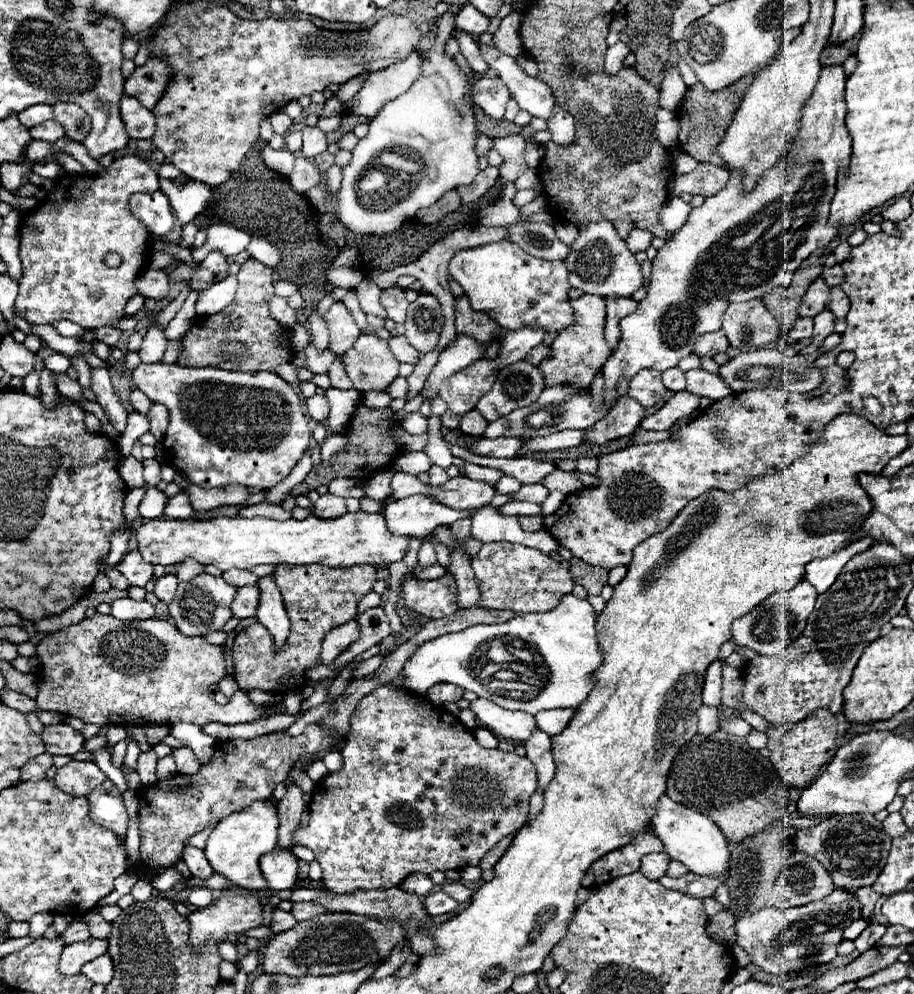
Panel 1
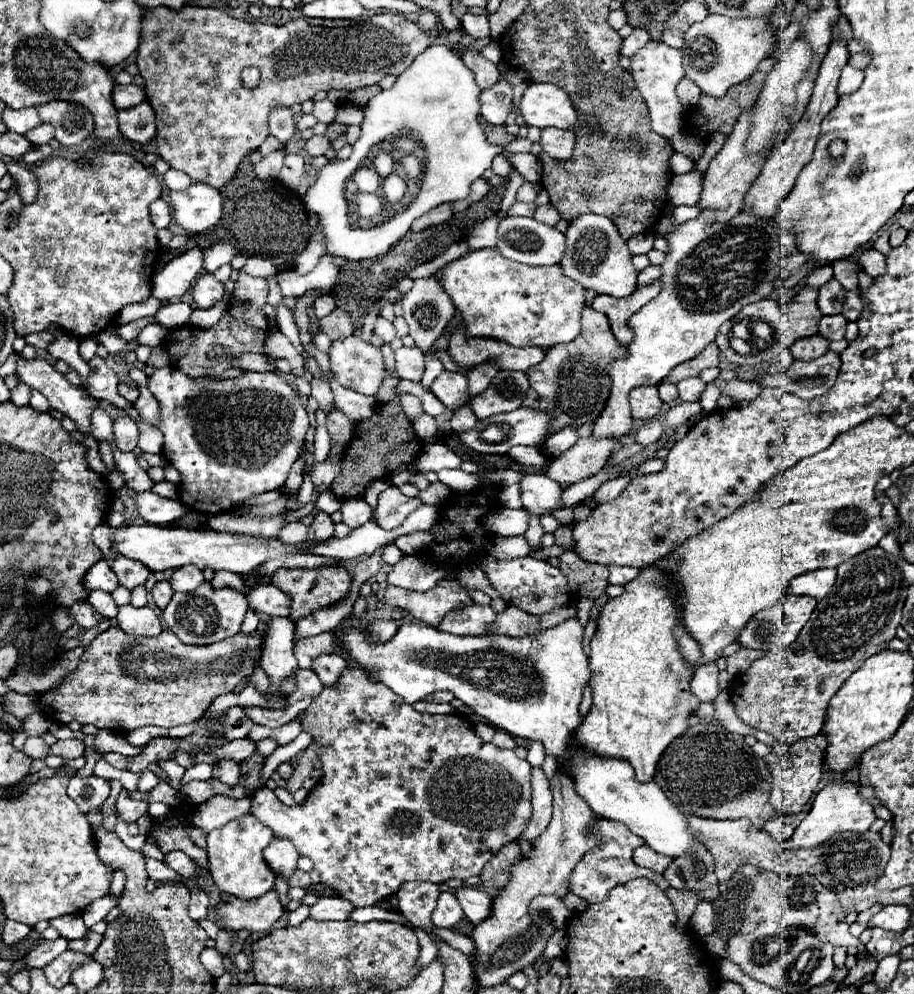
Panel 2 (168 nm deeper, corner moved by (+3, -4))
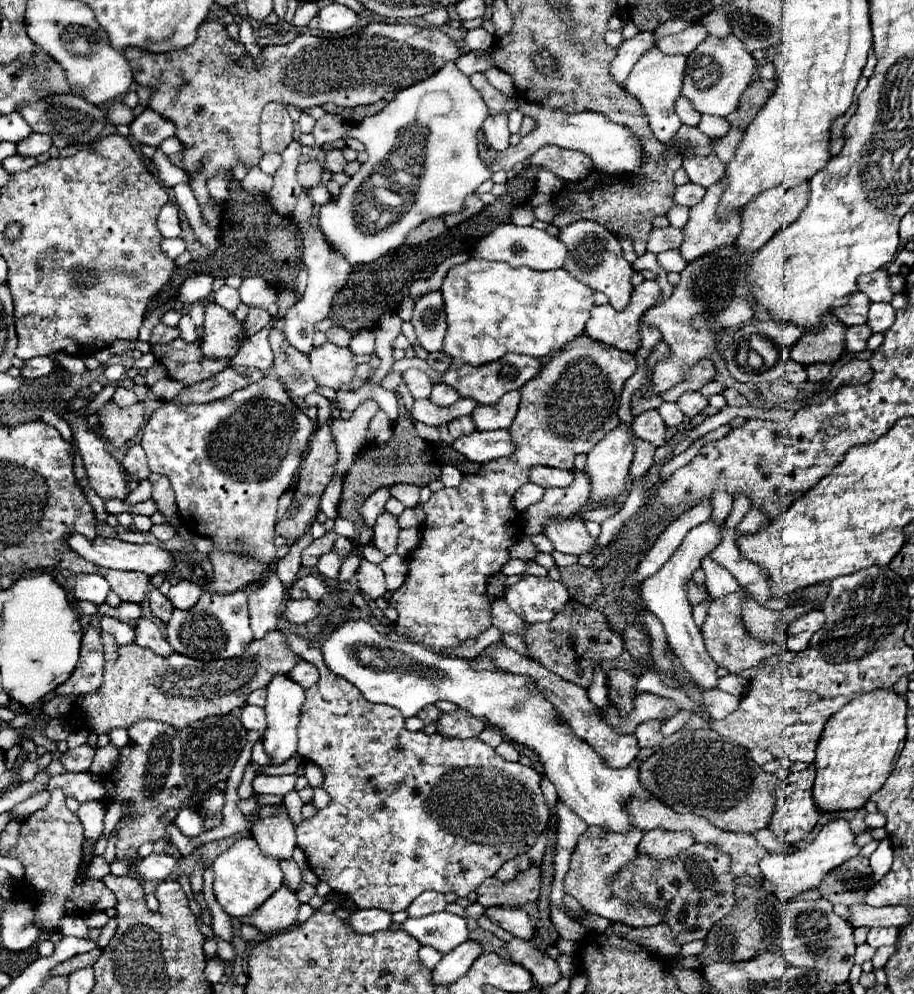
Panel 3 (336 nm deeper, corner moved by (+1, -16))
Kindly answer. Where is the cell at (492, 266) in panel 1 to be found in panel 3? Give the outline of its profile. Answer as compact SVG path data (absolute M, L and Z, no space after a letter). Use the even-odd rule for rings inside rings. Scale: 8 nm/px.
M470 258L466 264L454 266L440 288L444 296L448 332L444 338L444 350L452 358L452 366L472 364L482 366L492 360L516 352L534 358L544 358L558 352L570 340L584 332L584 326L594 306L594 292L582 282L574 280L566 270L538 272L532 268L510 268L504 262L492 262L484 258Z

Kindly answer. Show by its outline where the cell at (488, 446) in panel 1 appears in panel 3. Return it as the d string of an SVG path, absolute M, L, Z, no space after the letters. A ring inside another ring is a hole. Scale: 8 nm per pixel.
M532 466L530 468L530 482L542 486L542 488L550 488L550 486L570 486L572 482L572 472L568 470L558 470L552 466Z

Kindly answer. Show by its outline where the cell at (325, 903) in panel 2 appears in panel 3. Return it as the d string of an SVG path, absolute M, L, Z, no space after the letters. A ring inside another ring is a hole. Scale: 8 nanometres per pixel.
M356 910L346 918L346 924L354 932L378 932L388 930L392 924L392 918L384 910Z

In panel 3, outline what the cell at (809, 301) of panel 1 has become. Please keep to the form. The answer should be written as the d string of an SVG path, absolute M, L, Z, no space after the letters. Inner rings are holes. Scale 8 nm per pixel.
M854 292L854 294L850 294L848 302L844 306L840 306L840 308L834 308L832 314L838 320L842 320L844 326L856 326L856 324L866 322L868 306L870 306L870 300L862 292Z

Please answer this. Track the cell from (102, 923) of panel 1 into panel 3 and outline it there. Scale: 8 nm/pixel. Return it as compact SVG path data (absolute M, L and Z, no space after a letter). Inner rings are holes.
M94 948L94 950L86 952L86 954L78 954L78 956L74 956L74 958L66 960L66 962L58 964L56 968L52 968L52 970L48 972L48 978L50 978L50 976L56 976L56 974L72 974L72 972L84 968L84 966L92 966L92 964L98 960L100 952L102 952L100 948Z

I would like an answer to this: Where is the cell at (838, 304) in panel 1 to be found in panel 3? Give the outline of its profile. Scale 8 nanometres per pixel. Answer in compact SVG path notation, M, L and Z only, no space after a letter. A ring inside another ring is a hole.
M872 304L868 310L868 328L874 332L882 332L890 328L888 324L894 322L894 308L890 304Z

